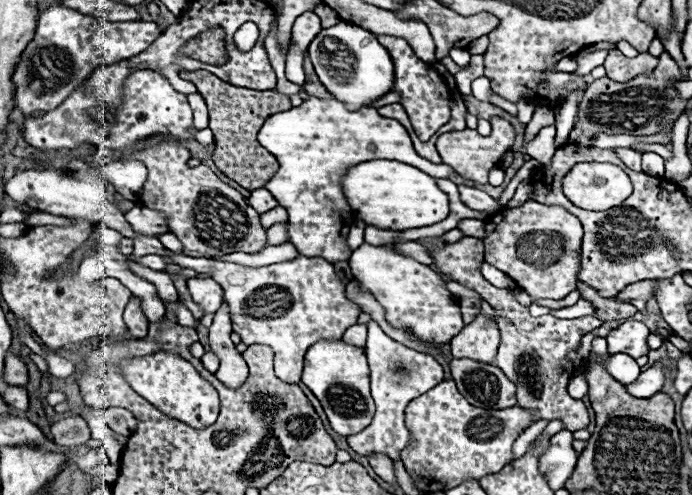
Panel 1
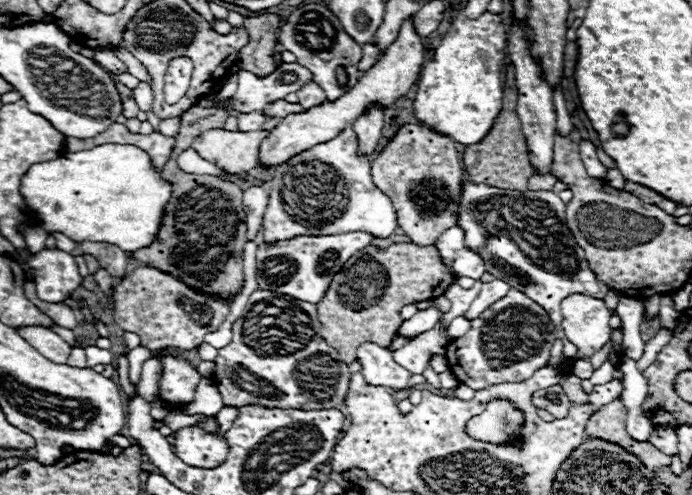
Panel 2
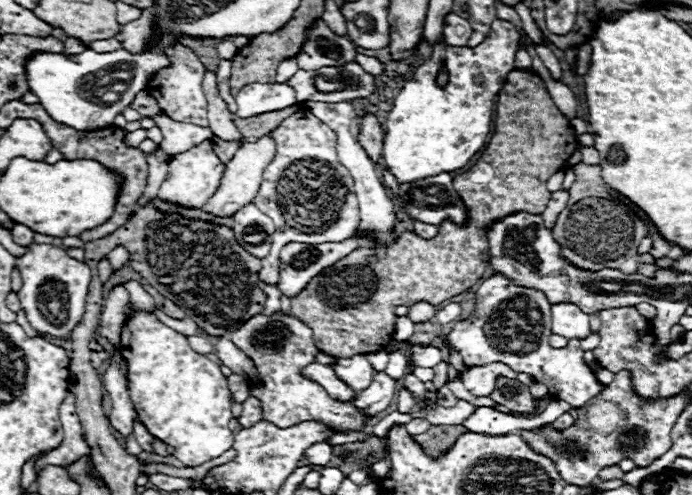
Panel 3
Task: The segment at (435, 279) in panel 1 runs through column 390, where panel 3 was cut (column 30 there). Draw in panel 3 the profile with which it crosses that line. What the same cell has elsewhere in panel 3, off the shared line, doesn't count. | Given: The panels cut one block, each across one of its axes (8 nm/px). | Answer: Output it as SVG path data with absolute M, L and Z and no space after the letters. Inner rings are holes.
M30 244L28 252L16 260L18 270L22 274L22 288L18 292L18 300L22 304L22 310L26 312L26 318L30 322L30 326L40 332L40 334L50 334L56 338L70 338L72 330L76 328L76 324L82 320L84 312L86 312L86 296L88 296L88 284L90 284L90 268L84 262L78 262L74 258L70 258L66 254L64 248L60 246L52 246L52 244ZM54 280L54 282L62 282L68 294L68 320L64 326L52 326L48 320L42 318L40 310L38 310L38 290L44 282Z

